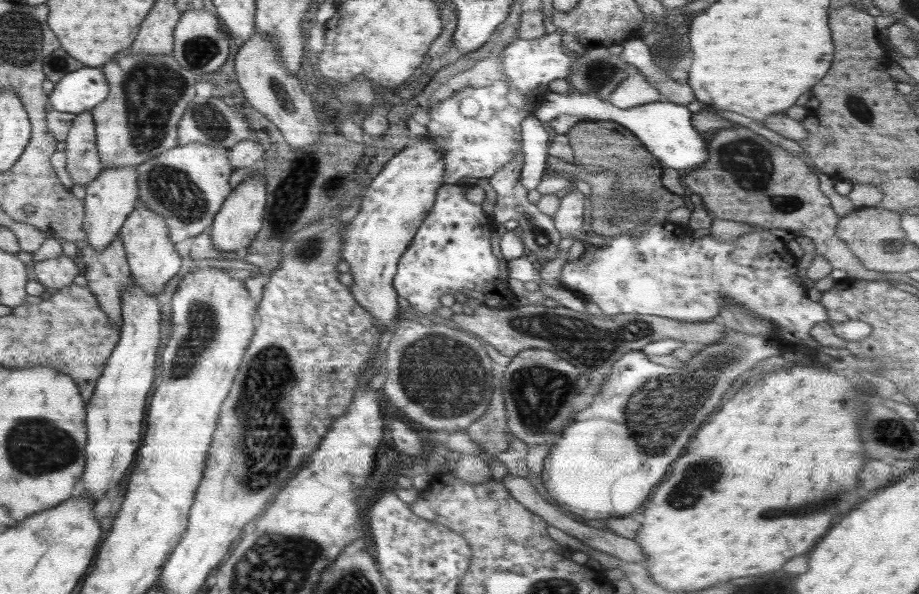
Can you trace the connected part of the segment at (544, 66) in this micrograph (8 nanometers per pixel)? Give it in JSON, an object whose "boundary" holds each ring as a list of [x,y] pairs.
{"boundary":[[[559,31],[546,33],[546,35],[532,40],[515,38],[506,45],[500,55],[506,75],[505,81],[508,84],[508,90],[510,90],[506,93],[506,98],[510,100],[512,106],[516,106],[520,110],[526,110],[531,116],[534,111],[530,102],[526,102],[528,96],[534,94],[534,92],[539,92],[537,98],[541,98],[543,94],[541,92],[542,86],[546,86],[546,84],[548,85],[550,82],[558,80],[558,78],[566,79],[572,71],[574,60],[574,55],[564,48],[562,34]]]}

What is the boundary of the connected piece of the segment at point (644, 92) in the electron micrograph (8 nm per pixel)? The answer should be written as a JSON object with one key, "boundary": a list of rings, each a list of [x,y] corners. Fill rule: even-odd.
{"boundary":[[[636,71],[634,75],[628,75],[616,90],[610,94],[609,101],[614,106],[621,109],[634,108],[650,102],[656,102],[659,98],[658,89],[640,73]]]}

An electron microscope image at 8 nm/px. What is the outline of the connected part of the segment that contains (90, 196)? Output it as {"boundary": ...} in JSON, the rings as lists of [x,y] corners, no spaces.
{"boundary":[[[136,166],[105,168],[97,178],[86,185],[84,198],[85,221],[83,228],[88,239],[85,241],[94,250],[104,250],[120,237],[125,222],[138,206],[140,198],[138,170]]]}

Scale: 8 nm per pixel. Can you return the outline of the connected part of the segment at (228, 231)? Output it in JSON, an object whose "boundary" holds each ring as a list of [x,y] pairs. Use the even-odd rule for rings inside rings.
{"boundary":[[[263,163],[252,166],[252,174],[241,184],[236,186],[230,194],[225,204],[216,213],[213,224],[211,225],[210,239],[212,246],[226,256],[234,256],[237,250],[249,247],[252,241],[256,239],[257,233],[261,230],[264,223],[265,205],[267,202],[266,195],[266,176],[256,176],[253,171],[262,169]]]}

